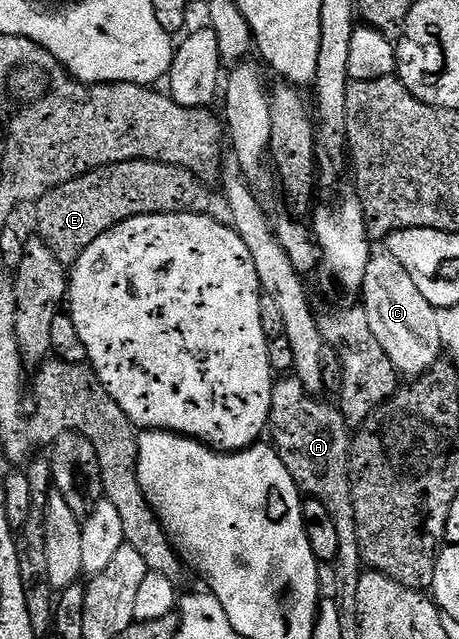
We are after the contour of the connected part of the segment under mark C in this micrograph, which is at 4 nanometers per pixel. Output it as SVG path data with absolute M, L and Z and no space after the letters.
M388 254L371 255L368 270L364 270L364 282L360 289L360 307L368 314L372 334L384 346L384 354L392 358L392 366L406 378L425 374L443 355L440 342L438 309L431 306L428 298L412 282L408 270Z

